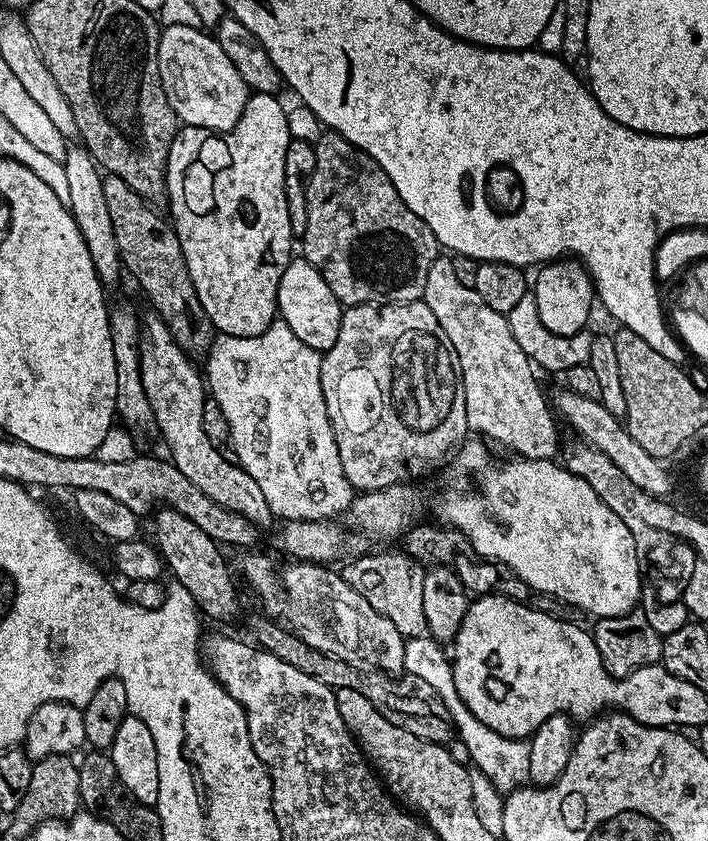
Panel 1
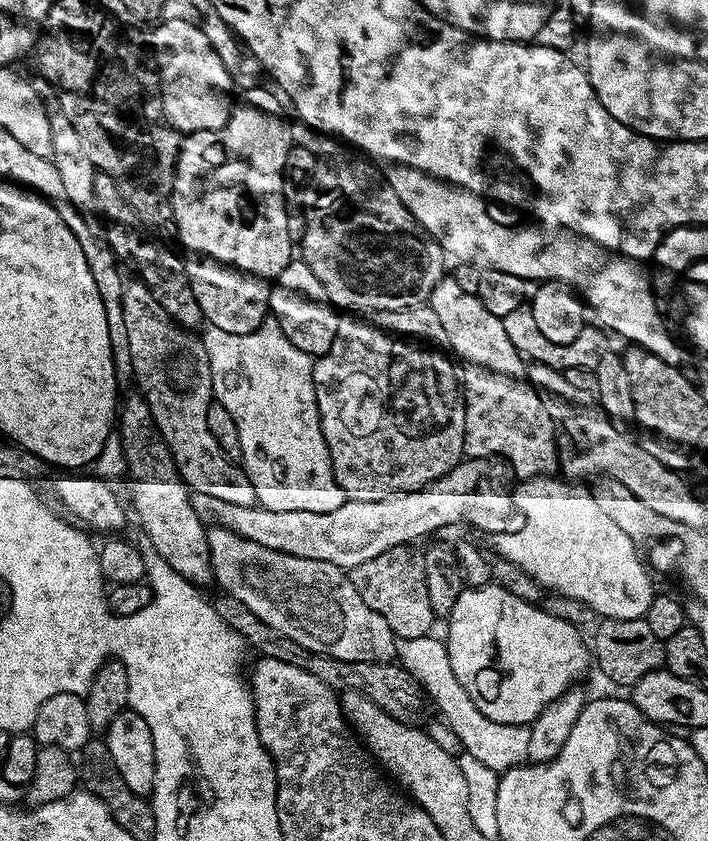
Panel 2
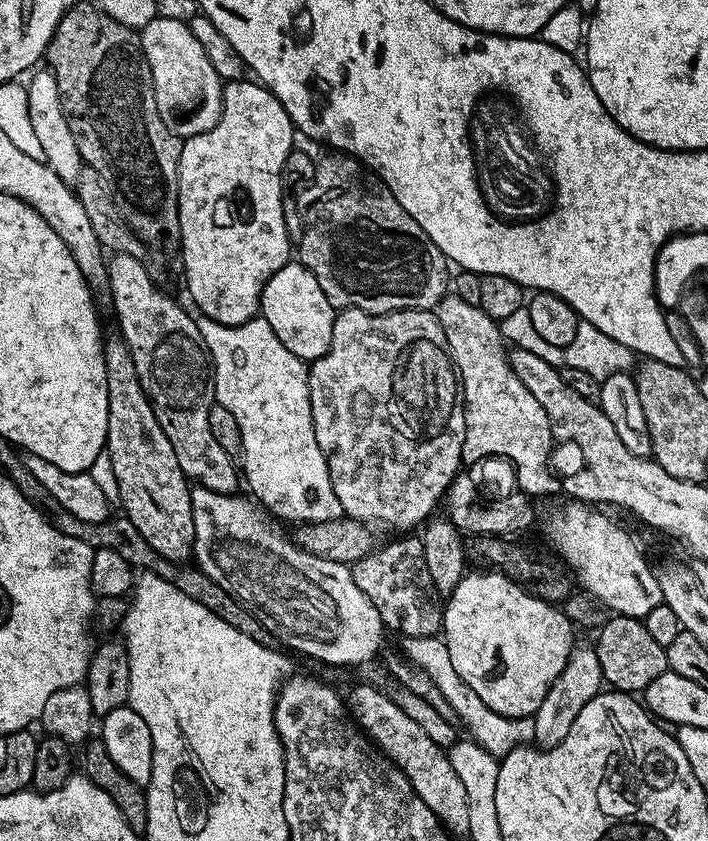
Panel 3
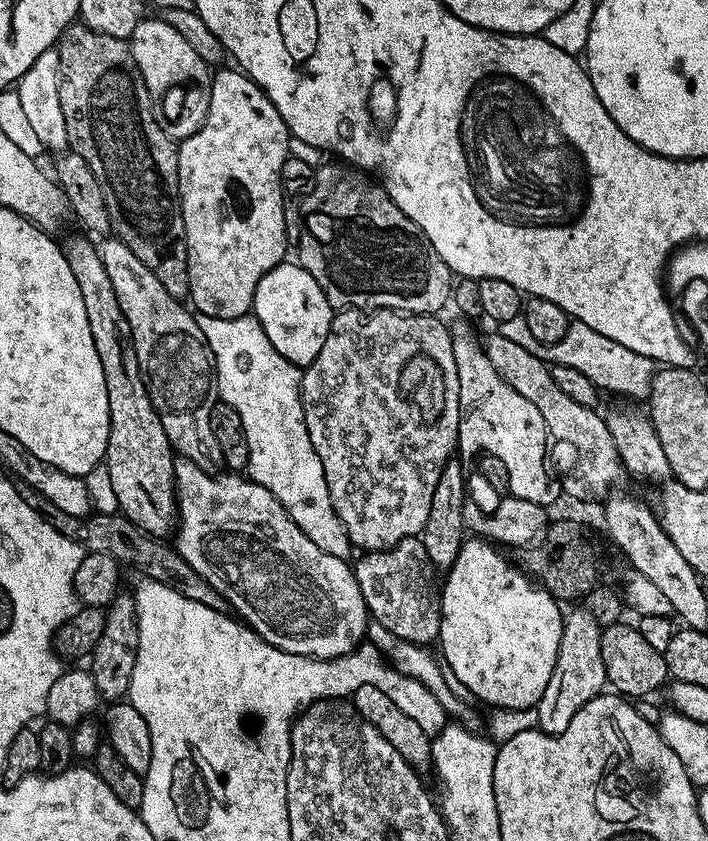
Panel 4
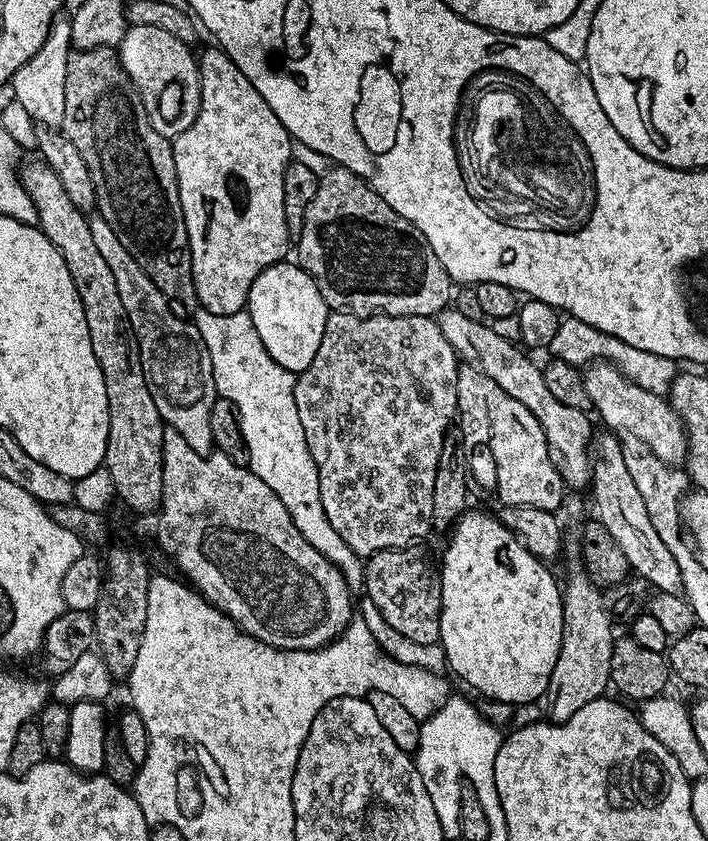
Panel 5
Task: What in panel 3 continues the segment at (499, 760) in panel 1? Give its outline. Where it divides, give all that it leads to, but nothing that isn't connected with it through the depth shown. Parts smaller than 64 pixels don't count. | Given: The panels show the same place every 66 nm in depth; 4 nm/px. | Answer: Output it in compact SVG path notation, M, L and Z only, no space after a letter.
M403 636L398 645L401 652L411 661L416 668L426 672L436 688L444 695L444 698L454 708L459 723L468 728L467 735L477 743L482 749L497 757L503 758L510 750L531 743L534 736L534 720L532 717L523 716L514 718L513 716L500 715L486 706L486 702L478 697L478 694L467 686L459 677L450 661L450 652L441 637L435 636Z

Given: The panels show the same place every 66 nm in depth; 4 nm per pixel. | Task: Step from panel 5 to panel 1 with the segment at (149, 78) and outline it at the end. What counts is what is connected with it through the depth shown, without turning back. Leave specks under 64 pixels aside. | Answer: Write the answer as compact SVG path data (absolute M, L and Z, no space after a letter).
M190 26L164 28L158 42L158 74L166 90L166 98L181 125L228 132L238 118L242 118L250 89L242 74L234 70L234 62L226 58L215 35Z

